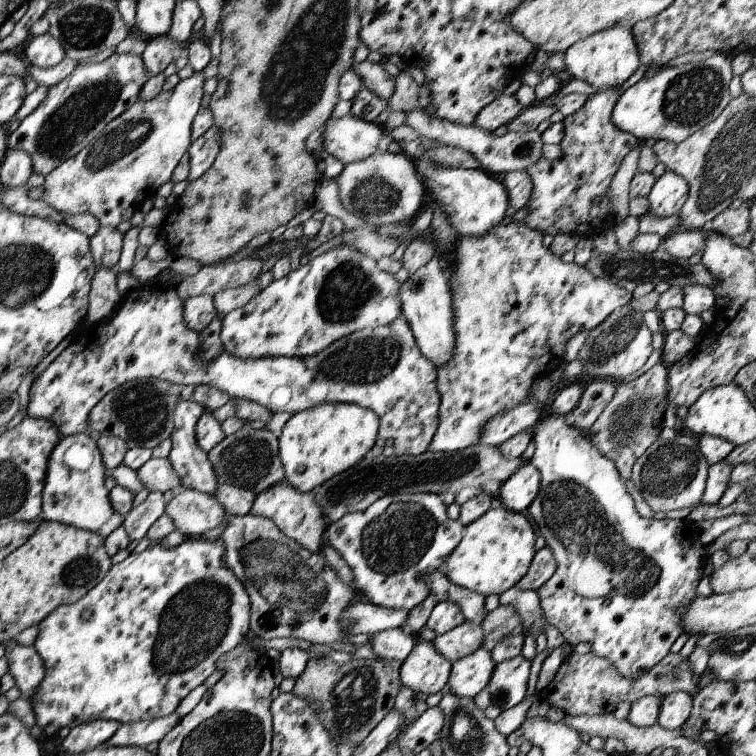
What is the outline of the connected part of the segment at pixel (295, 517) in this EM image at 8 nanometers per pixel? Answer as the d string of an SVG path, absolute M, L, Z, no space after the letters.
M287 482L274 485L257 494L249 514L273 520L283 533L308 549L313 555L322 553L325 546L325 530L329 521L326 520L322 507L317 504L315 491L301 493Z

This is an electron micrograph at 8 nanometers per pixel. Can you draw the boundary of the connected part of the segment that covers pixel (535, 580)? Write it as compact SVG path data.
M548 546L536 551L527 573L516 585L519 589L537 591L557 570L557 561Z

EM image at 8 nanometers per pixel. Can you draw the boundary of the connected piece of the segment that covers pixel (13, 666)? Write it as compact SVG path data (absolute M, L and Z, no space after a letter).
M14 639L4 642L5 657L8 659L8 672L14 677L22 697L31 700L40 690L46 672L45 663L34 646L23 646Z

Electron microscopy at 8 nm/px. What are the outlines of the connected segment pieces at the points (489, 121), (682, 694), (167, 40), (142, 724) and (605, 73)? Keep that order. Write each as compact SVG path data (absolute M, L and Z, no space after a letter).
M500 95L485 106L474 119L472 125L493 132L503 124L510 124L525 108L518 103L514 95Z
M676 691L660 695L661 703L657 723L668 730L681 730L690 720L693 705L692 695L686 691Z
M167 34L147 40L144 53L141 55L148 69L149 76L156 76L164 71L166 66L172 62L182 48Z
M174 711L161 719L121 723L121 728L105 743L113 747L146 747L152 742L160 742L171 728L181 719Z
M612 27L574 43L564 52L564 64L572 78L584 80L600 91L621 87L642 65L634 35L624 27Z

